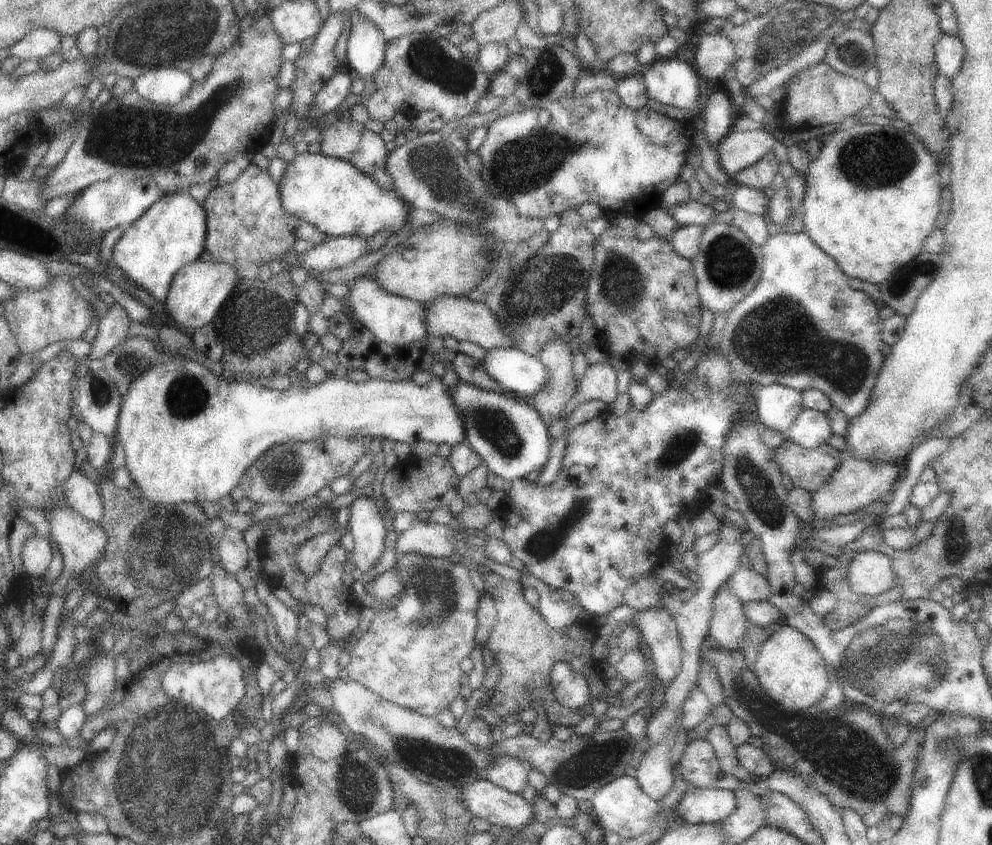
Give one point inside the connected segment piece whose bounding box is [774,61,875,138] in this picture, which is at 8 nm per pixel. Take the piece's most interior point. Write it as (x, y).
(816, 96)

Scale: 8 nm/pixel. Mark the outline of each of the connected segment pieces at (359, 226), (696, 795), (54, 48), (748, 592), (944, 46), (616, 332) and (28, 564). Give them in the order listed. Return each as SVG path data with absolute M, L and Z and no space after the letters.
M308 151L298 153L292 163L288 162L276 186L286 212L313 224L330 238L348 234L373 238L382 230L396 234L411 224L410 204L394 190L384 190L372 175L364 174L359 167L341 158Z
M692 786L675 809L682 819L694 825L723 821L734 812L734 808L736 796L733 791Z
M39 28L12 45L12 54L21 61L40 61L40 58L59 53L61 40L62 36L58 32L47 28Z
M742 565L735 573L727 578L730 590L745 602L770 602L772 601L772 591L766 578L758 576L752 568Z
M943 33L935 46L935 61L938 63L939 74L952 80L964 60L964 45L957 35Z
M620 214L602 234L597 236L595 264L587 286L586 309L594 320L594 328L600 340L600 353L616 351L616 354L622 354L626 351L635 351L646 355L655 365L662 358L698 340L700 308L696 302L697 278L694 278L695 270L692 270L692 262L681 256L664 238L658 236L646 240L638 238L636 228L642 222L644 220L636 216Z
M37 531L36 536L32 536L24 542L21 552L21 559L27 576L41 577L50 566L52 556L54 556L54 551L52 551L50 541L47 542L46 538L40 536Z

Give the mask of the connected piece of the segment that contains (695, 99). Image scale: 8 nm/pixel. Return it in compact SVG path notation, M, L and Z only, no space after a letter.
M657 58L645 68L640 75L650 99L698 115L702 79L695 68L673 58Z

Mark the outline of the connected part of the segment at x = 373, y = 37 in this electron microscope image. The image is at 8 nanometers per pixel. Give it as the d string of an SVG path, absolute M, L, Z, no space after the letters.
M357 9L350 13L350 23L346 66L362 79L372 78L386 62L387 40Z

